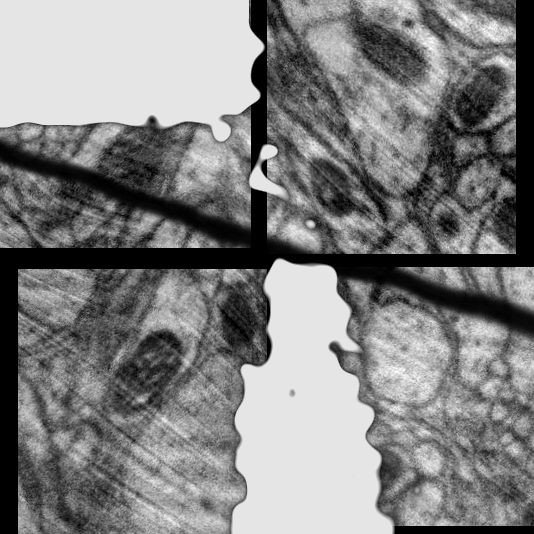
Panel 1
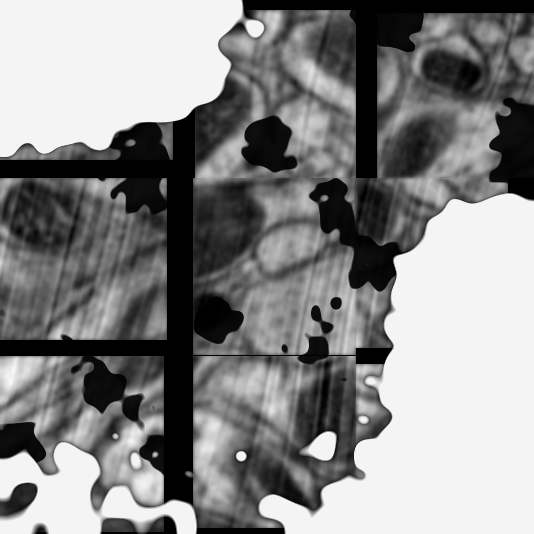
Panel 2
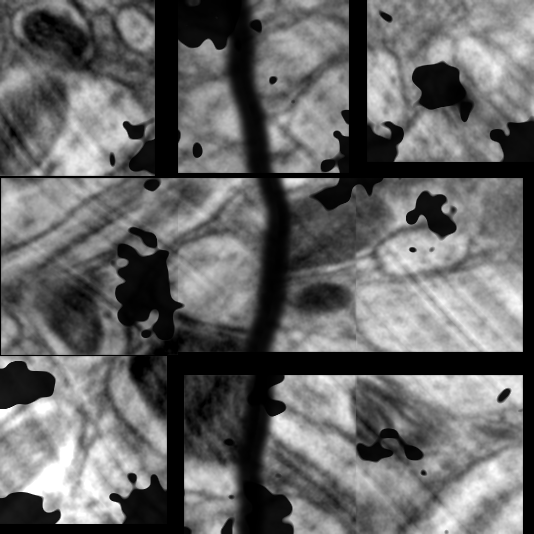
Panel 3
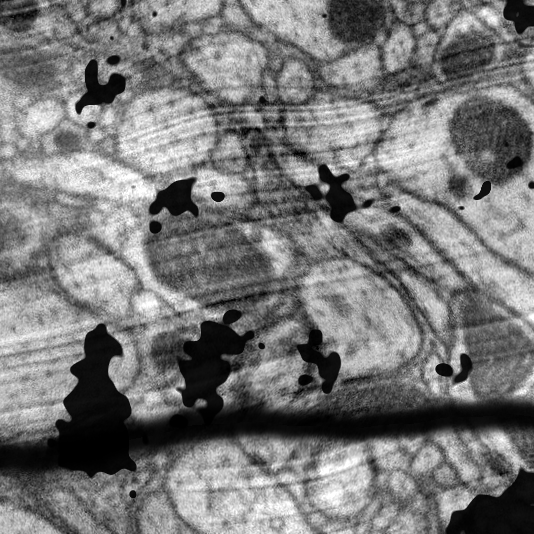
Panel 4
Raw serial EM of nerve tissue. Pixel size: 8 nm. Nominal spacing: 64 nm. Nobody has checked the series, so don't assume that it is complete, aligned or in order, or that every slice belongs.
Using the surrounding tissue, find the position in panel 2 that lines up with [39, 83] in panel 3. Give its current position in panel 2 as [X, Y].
[432, 109]

